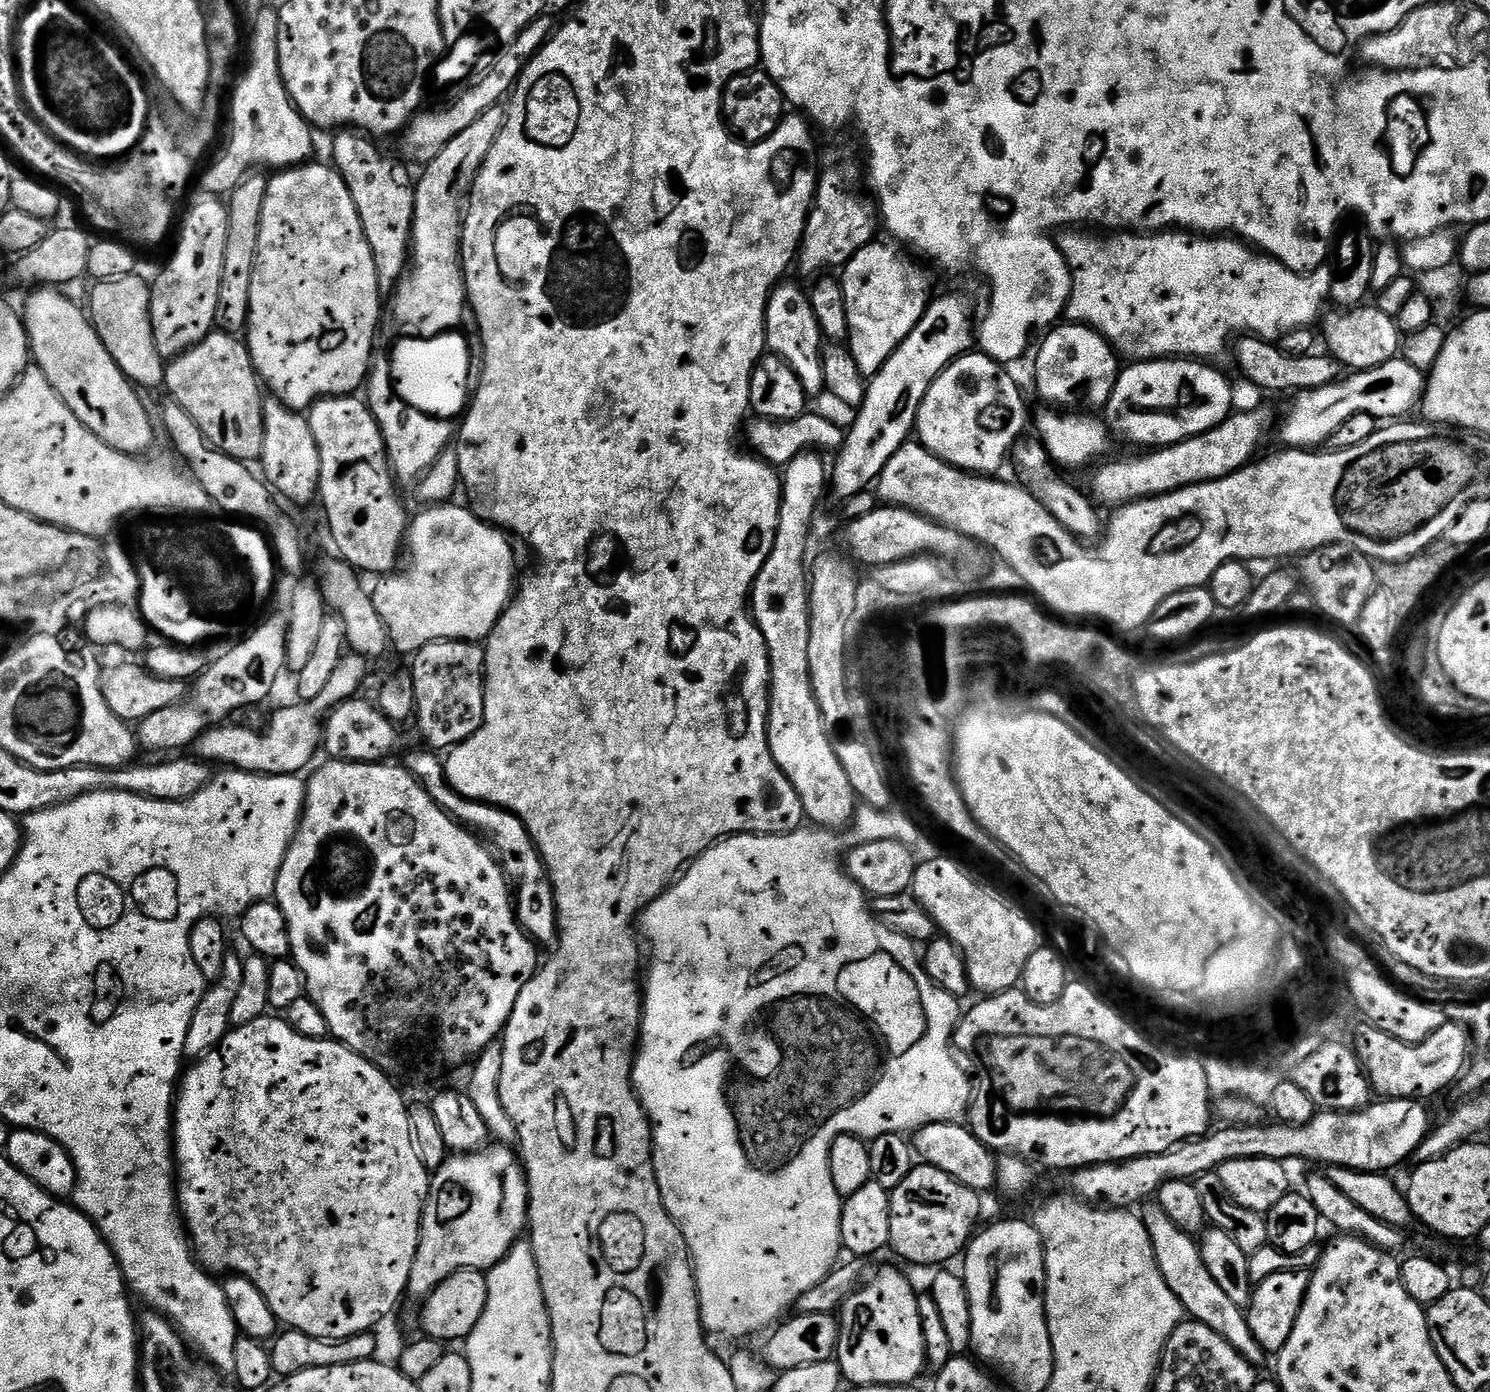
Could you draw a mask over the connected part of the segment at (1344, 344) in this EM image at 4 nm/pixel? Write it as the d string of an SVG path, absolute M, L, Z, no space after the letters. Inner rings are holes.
M1357 306L1347 310L1332 310L1336 312L1325 311L1322 316L1322 325L1324 324L1324 338L1322 340L1328 343L1327 351L1332 359L1337 360L1340 365L1348 370L1363 370L1382 366L1386 362L1397 359L1402 352L1402 333L1400 327L1396 325L1395 319L1390 314L1386 314L1379 306Z

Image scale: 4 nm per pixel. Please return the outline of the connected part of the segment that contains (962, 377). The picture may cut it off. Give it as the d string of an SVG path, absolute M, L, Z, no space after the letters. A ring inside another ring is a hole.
M973 350L959 356L955 362L949 364L938 374L938 378L930 386L922 406L918 410L918 418L914 429L918 443L930 454L942 458L947 464L953 464L963 472L977 474L996 474L1009 459L1016 441L1025 435L1024 427L1029 427L1030 412L1024 405L1024 396L1016 385L1014 377L1008 373L1009 369L999 360L992 360L979 350Z

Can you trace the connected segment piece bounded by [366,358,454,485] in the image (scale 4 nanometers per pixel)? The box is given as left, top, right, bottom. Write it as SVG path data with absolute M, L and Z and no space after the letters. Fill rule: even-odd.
M373 359L366 381L366 403L374 418L383 430L383 438L387 444L388 459L392 464L393 475L399 483L408 484L419 481L428 468L451 445L454 430L444 430L442 426L398 426L398 420L404 420L410 414L410 408L396 396L392 388L389 361Z

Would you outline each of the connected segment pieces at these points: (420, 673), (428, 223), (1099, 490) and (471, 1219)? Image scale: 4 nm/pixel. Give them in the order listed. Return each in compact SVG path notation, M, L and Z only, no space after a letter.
M439 640L427 644L415 653L416 714L414 724L420 727L432 750L447 750L470 738L484 721L484 649L479 643L467 640Z
M503 103L486 110L486 114L482 114L478 122L466 126L458 138L450 138L442 154L423 165L421 172L424 173L415 181L410 263L390 296L392 328L397 332L397 337L432 339L459 329L464 312L466 316L464 266L460 259L462 213L486 154L490 154L498 134L502 134L505 115Z
M1268 408L1239 412L1229 416L1218 426L1214 426L1214 430L1206 430L1206 434L1198 434L1189 440L1149 451L1147 453L1149 456L1136 456L1133 460L1109 459L1104 462L1109 464L1101 463L1099 465L1101 468L1092 476L1091 495L1101 505L1119 506L1130 504L1134 500L1145 500L1147 496L1161 496L1179 488L1205 484L1234 474L1245 464L1253 463L1260 443L1267 438L1268 431L1271 428L1273 431L1274 428L1272 412Z
M485 1146L475 1152L449 1155L445 1159L444 1165L431 1173L428 1200L424 1204L424 1217L420 1223L420 1241L418 1242L418 1250L414 1258L414 1266L410 1270L410 1278L408 1279L407 1295L409 1297L413 1296L416 1302L423 1301L424 1297L431 1294L442 1281L450 1278L450 1274L461 1272L467 1268L475 1268L477 1270L493 1268L495 1264L502 1262L502 1258L516 1245L516 1241L525 1235L528 1227L528 1179L524 1177L524 1169L518 1159L517 1153L513 1149L511 1152L508 1148L492 1147Z

